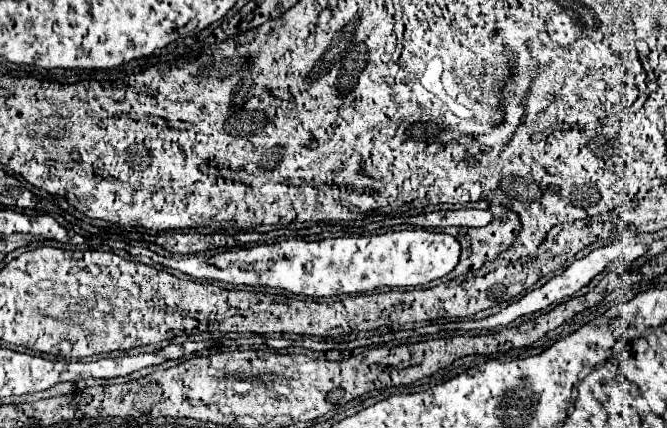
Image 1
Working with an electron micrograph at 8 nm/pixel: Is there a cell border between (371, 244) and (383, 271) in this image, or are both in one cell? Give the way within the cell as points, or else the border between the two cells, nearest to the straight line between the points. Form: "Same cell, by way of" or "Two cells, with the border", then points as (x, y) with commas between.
Same cell, by way of (376, 258)

